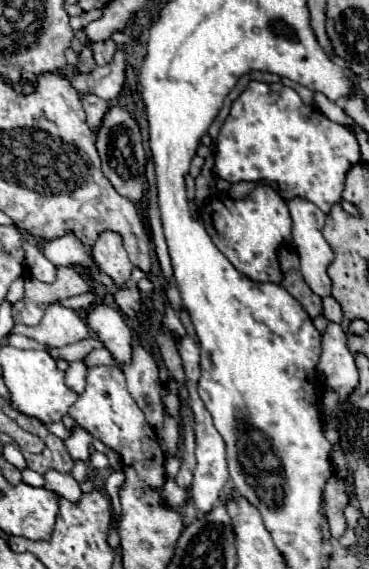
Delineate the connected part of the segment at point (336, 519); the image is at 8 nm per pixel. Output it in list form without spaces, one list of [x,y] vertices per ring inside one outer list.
[[[332,474],[324,490],[324,510],[330,524],[330,534],[334,538],[340,538],[348,528],[346,518],[344,518],[346,504],[348,504],[348,496],[344,492],[344,482],[338,474]]]

